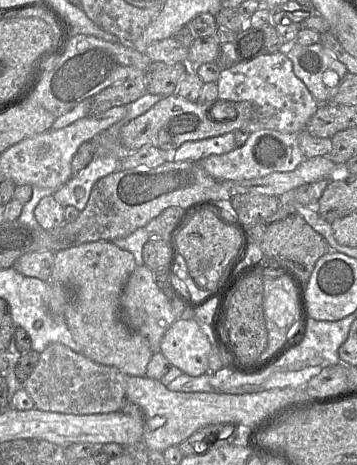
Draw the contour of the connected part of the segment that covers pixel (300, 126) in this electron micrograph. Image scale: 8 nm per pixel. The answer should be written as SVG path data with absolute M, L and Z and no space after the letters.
M283 51L261 55L249 61L239 61L232 67L220 71L217 88L219 100L248 101L253 104L254 128L257 129L298 134L304 131L320 105L306 85L295 75L292 61Z

